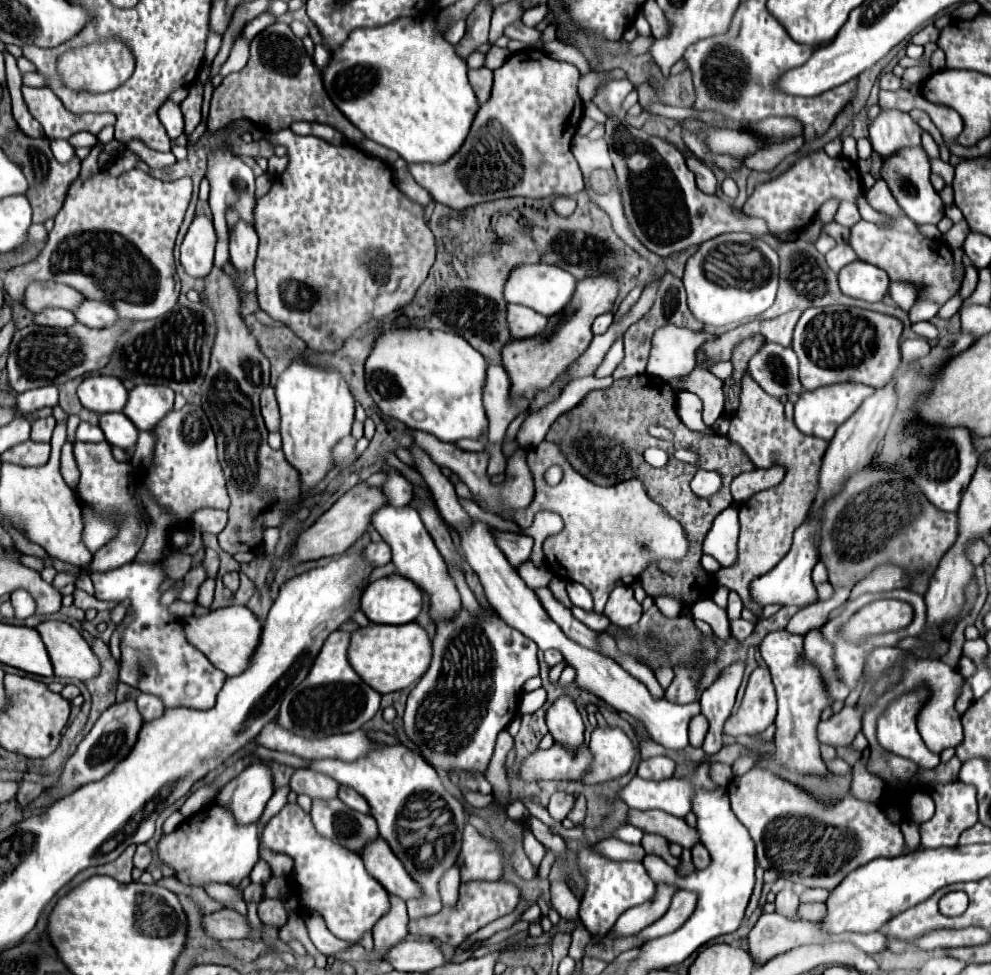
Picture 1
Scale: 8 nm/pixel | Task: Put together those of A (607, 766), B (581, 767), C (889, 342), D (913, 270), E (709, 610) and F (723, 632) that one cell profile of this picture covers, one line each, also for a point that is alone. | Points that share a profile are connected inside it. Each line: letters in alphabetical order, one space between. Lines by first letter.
A
B
C
D
E F

